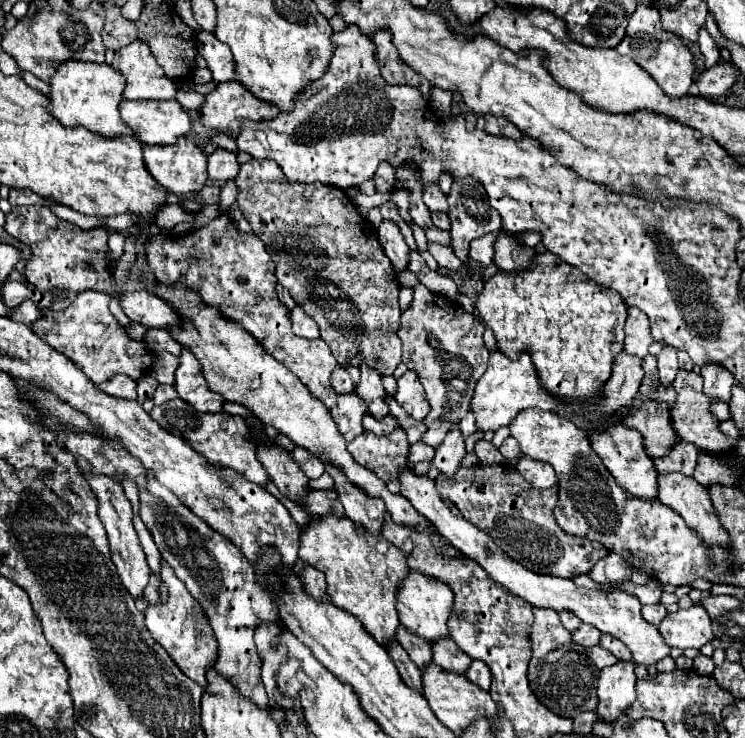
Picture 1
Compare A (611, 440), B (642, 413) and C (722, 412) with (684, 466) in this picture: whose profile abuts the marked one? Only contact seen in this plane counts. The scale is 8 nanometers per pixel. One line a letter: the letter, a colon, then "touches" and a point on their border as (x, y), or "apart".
A: touches (655, 465)
B: touches (668, 453)
C: apart

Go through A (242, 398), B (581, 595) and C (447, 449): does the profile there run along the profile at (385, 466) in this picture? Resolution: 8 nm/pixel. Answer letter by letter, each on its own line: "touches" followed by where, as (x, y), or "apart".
A: touches (363, 465)
B: touches (401, 470)
C: apart

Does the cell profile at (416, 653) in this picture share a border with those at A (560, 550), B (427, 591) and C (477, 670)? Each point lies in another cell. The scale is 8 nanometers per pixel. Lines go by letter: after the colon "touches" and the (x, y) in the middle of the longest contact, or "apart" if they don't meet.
A: apart
B: touches (416, 635)
C: apart

